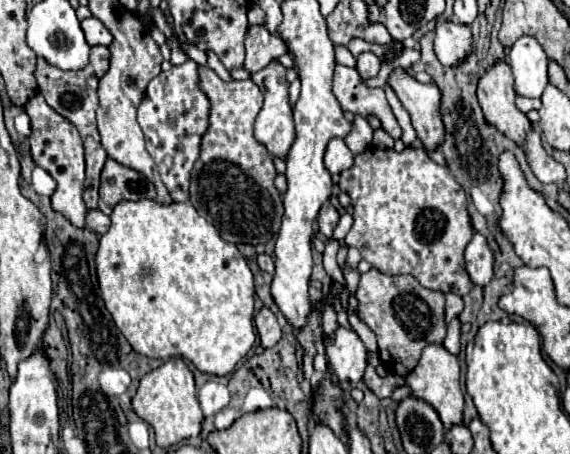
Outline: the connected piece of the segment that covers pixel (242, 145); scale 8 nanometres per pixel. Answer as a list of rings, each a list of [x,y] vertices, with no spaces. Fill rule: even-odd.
[[[197,66],[199,72],[199,88],[209,98],[211,110],[209,110],[209,128],[201,136],[201,154],[191,170],[191,204],[199,210],[201,216],[211,216],[213,226],[219,230],[221,238],[231,244],[267,244],[271,238],[277,236],[281,228],[281,194],[277,192],[273,180],[275,180],[275,166],[273,160],[263,144],[259,144],[253,136],[253,122],[257,118],[257,112],[263,105],[263,94],[251,80],[241,82],[223,82],[211,68]]]

